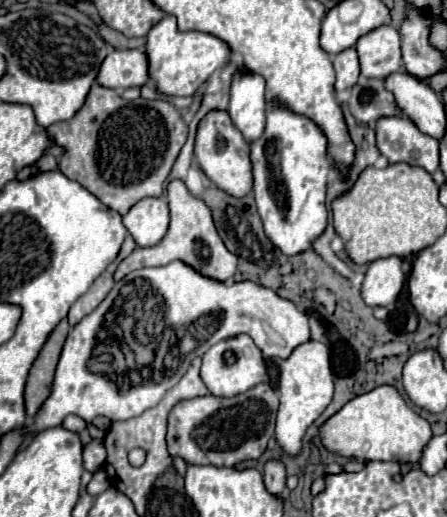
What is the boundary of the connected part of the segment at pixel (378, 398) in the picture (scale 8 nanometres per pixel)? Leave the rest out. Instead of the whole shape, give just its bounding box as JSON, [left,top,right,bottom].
[319,384,431,462]

